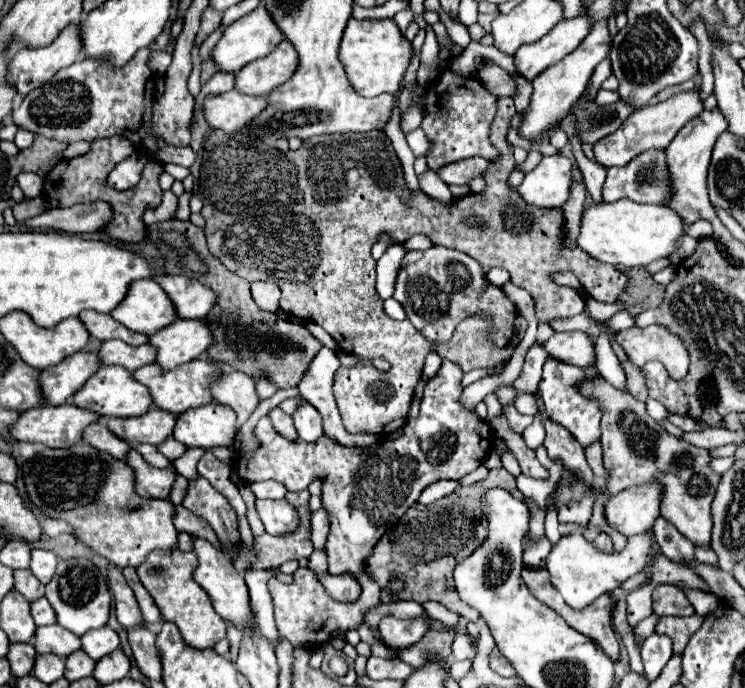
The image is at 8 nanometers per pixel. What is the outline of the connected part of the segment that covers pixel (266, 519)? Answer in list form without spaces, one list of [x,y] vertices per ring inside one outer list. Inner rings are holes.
[[[256,500],[258,514],[268,534],[284,536],[298,528],[298,510],[286,500]]]

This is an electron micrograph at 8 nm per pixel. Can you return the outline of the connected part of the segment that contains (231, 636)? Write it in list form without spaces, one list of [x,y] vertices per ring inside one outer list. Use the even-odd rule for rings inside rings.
[[[228,624],[228,640],[230,640],[230,660],[234,662],[238,658],[238,650],[242,642],[242,632],[234,624]]]

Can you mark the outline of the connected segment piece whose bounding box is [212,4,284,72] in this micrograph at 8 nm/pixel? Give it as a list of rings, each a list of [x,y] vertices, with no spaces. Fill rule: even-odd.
[[[260,4],[254,12],[250,12],[250,16],[244,16],[242,20],[236,20],[230,28],[224,30],[220,42],[216,44],[216,48],[212,52],[212,60],[220,66],[222,72],[238,72],[248,62],[264,58],[266,54],[270,54],[282,42],[282,38],[284,38],[282,30],[274,24],[270,12]]]

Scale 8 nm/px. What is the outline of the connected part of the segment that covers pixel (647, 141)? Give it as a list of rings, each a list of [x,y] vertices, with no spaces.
[[[700,86],[694,88],[694,90],[688,90],[688,92],[678,92],[678,94],[670,96],[668,100],[664,100],[656,106],[644,106],[644,108],[632,112],[614,134],[598,140],[594,144],[594,156],[604,166],[624,166],[632,160],[632,156],[638,156],[642,150],[666,148],[670,144],[670,140],[678,134],[678,130],[688,120],[698,116],[700,112],[702,112]]]

